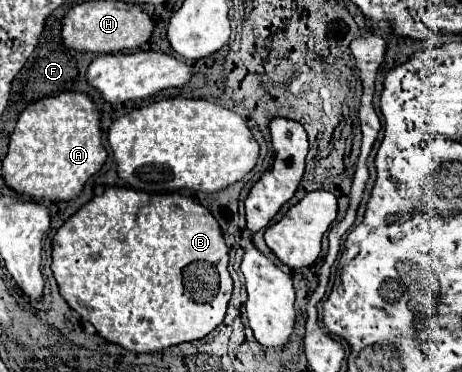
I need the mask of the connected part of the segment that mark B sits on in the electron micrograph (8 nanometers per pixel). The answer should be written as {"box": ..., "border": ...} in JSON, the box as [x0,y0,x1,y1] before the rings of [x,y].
{"box":[53,186,233,352],"border":[[[111,186],[107,188],[101,196],[95,196],[93,200],[89,200],[85,206],[81,206],[55,234],[53,238],[53,276],[59,284],[59,292],[61,296],[67,300],[67,304],[85,320],[91,322],[95,326],[95,330],[99,332],[101,338],[105,338],[107,342],[113,342],[125,350],[131,352],[159,352],[165,350],[169,346],[181,344],[181,342],[193,342],[199,338],[205,338],[209,332],[213,332],[225,318],[227,312],[227,304],[233,292],[233,280],[227,272],[227,262],[229,262],[229,250],[225,246],[221,228],[217,224],[217,220],[213,218],[213,214],[203,208],[199,202],[195,202],[189,196],[183,196],[179,192],[173,194],[157,194],[151,196],[147,192],[137,192],[125,186]]]}

